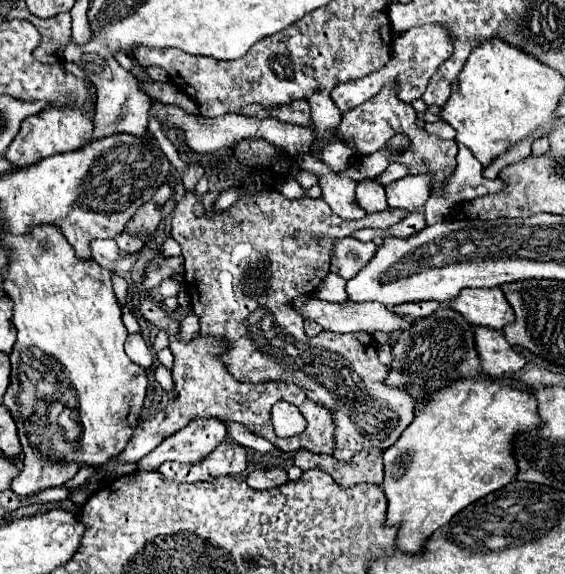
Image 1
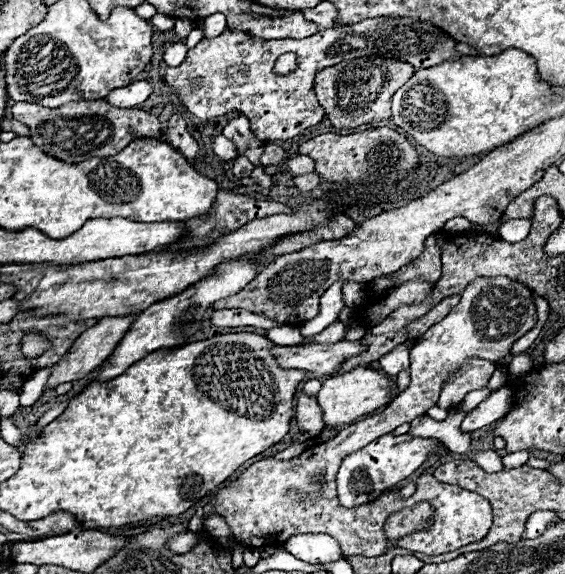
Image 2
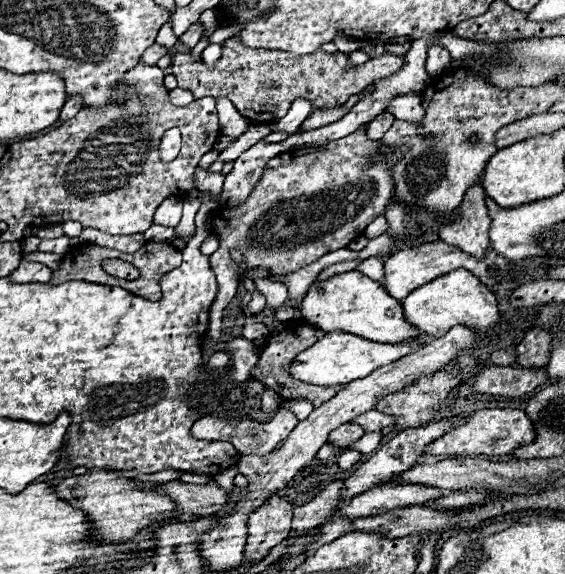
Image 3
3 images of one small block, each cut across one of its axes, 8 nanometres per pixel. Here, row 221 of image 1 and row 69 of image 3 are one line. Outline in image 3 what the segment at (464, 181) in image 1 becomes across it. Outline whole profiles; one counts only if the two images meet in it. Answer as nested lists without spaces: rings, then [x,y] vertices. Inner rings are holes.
[[[432,46],[430,52],[428,52],[426,70],[428,70],[428,74],[434,76],[434,74],[438,74],[448,62],[450,62],[450,54],[448,54],[444,48],[440,48],[440,46]]]

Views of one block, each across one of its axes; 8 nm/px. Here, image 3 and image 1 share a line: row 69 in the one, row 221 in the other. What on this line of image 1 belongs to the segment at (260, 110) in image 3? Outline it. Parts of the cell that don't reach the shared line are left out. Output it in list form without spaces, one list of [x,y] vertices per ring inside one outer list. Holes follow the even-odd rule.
[[[266,190],[254,196],[244,196],[232,208],[210,214],[210,204],[218,192],[208,192],[204,196],[206,216],[196,218],[192,208],[196,202],[196,192],[190,192],[176,204],[172,214],[172,238],[182,246],[184,256],[184,282],[190,294],[192,312],[200,322],[200,336],[224,338],[228,344],[220,356],[226,370],[238,382],[262,384],[262,382],[290,382],[306,392],[314,402],[324,404],[332,410],[336,418],[336,448],[334,458],[350,460],[356,452],[366,448],[392,446],[400,434],[414,420],[412,398],[398,388],[384,384],[388,366],[380,364],[376,344],[368,342],[364,334],[334,334],[320,332],[316,338],[308,338],[302,328],[302,316],[294,312],[292,300],[302,294],[312,294],[322,278],[330,272],[330,256],[334,250],[334,240],[350,236],[360,228],[390,228],[398,220],[406,218],[408,212],[400,208],[386,208],[376,214],[366,214],[362,220],[342,220],[330,210],[326,200],[300,198],[288,200],[278,190]]]

